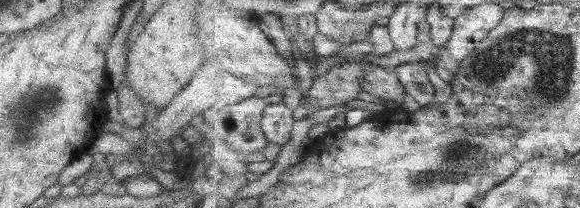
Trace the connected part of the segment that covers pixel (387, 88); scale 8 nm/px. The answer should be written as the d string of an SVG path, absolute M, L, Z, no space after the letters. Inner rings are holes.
M371 65L370 71L360 79L362 81L364 91L373 93L381 97L383 100L396 100L400 102L405 99L407 87L401 83L401 79L397 76L397 72L393 69Z

